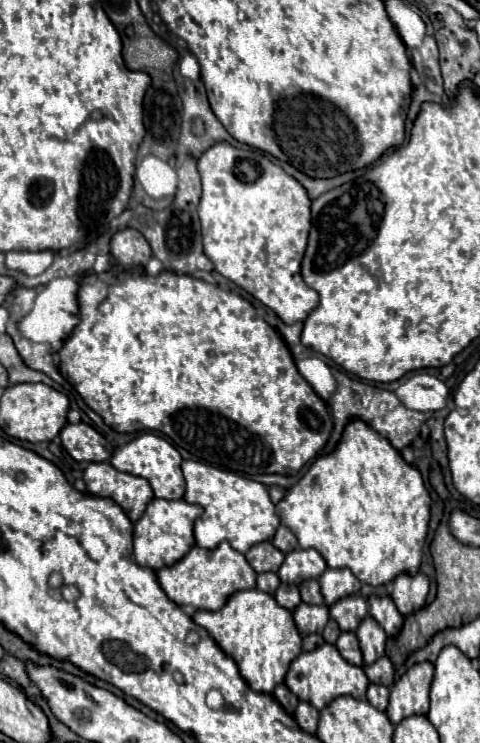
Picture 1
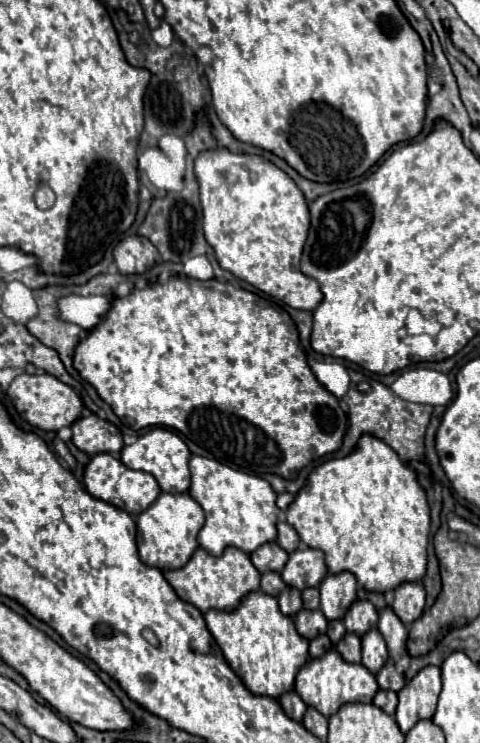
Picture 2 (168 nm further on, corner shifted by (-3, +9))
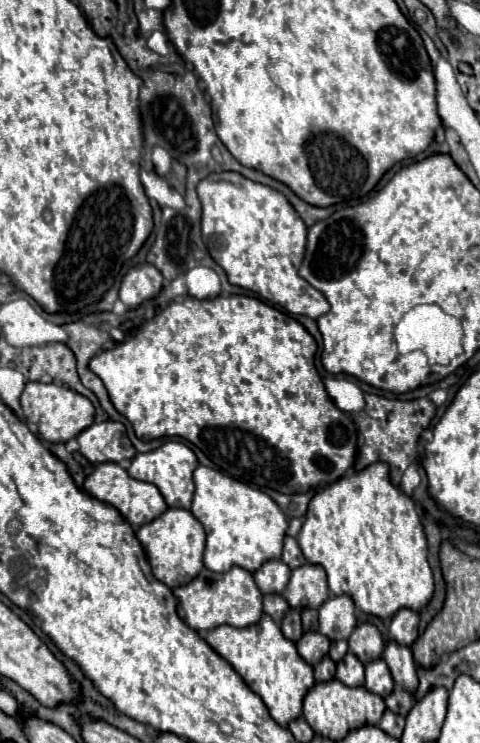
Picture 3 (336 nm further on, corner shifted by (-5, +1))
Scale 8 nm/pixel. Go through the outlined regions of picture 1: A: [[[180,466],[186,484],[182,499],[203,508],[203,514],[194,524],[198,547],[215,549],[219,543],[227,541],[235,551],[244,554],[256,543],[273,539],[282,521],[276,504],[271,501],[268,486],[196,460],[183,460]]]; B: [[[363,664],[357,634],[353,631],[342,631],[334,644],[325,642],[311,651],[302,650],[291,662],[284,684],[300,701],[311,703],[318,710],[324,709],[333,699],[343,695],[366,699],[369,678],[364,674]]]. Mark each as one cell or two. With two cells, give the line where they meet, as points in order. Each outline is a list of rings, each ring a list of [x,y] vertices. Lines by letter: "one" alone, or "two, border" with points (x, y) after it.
A: one
B: two, border (334, 644), (338, 652), (347, 661), (361, 666)

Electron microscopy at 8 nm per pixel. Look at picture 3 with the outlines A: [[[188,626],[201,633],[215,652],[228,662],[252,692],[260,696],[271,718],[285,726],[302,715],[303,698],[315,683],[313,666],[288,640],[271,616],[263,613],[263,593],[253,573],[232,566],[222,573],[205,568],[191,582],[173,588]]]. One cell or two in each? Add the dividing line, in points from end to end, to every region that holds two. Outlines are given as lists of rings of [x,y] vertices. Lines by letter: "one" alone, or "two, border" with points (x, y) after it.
A: two, border (263, 613), (256, 623), (243, 627), (223, 623), (212, 627), (203, 635)

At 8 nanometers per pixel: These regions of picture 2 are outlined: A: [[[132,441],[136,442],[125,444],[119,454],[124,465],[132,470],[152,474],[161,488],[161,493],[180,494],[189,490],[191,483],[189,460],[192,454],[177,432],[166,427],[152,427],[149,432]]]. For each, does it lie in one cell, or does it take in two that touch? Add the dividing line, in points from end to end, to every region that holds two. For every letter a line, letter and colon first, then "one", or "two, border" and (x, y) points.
A: one

